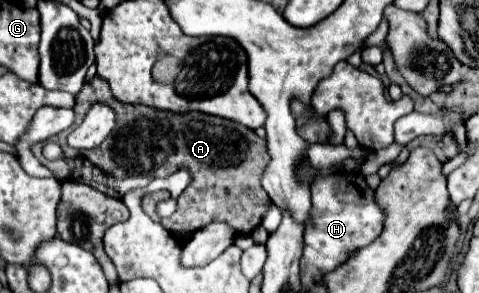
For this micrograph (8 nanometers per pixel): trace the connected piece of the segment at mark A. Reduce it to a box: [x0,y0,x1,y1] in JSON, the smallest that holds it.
[48,75,268,235]

